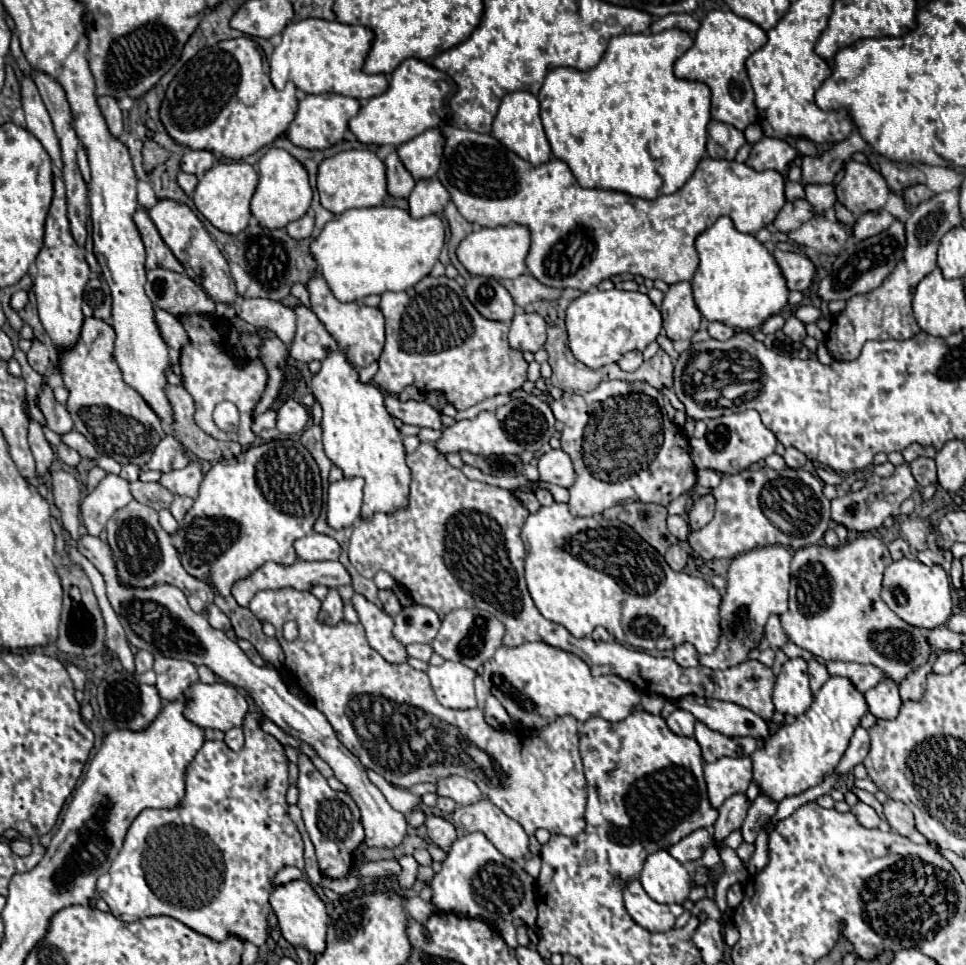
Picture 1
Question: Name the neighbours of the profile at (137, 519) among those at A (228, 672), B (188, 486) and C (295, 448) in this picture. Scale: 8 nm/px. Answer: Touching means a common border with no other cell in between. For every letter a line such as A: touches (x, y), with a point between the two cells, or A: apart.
A: touches (151, 586)
B: apart
C: touches (180, 560)

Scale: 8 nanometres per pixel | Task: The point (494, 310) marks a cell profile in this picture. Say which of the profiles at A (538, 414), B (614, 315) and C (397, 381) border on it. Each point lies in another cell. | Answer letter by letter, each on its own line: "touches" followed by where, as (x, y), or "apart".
A: apart
B: apart
C: touches (478, 311)

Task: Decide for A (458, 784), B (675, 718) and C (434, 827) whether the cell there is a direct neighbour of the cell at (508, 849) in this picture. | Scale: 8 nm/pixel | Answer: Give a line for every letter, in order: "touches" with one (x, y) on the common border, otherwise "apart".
A: touches (472, 803)
B: apart
C: touches (454, 825)

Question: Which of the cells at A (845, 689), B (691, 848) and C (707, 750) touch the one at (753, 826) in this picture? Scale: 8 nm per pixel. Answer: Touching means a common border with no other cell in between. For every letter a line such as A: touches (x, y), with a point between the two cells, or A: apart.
A: touches (768, 798)
B: apart
C: apart

